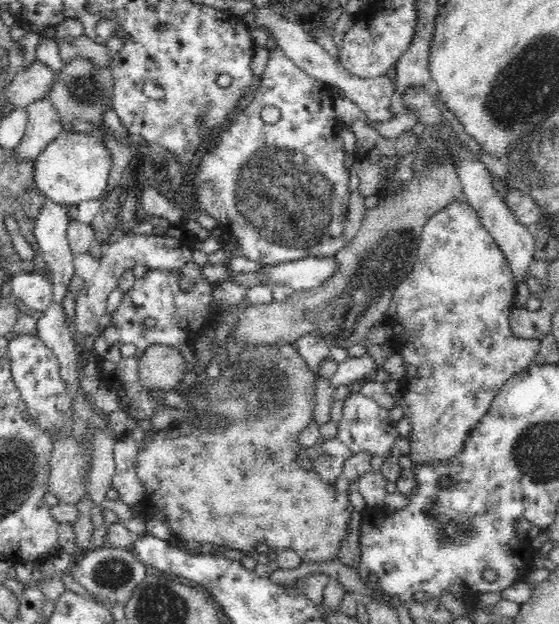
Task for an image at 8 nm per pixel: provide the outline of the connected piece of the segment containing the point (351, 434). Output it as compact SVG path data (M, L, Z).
M354 391L345 398L342 414L342 419L338 422L336 437L352 451L353 455L367 452L379 462L389 454L398 433L394 423L389 420L388 409L380 407L380 403L372 397Z

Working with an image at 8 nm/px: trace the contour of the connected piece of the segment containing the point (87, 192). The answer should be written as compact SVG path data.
M62 132L37 156L34 180L38 190L50 201L64 207L77 206L105 196L110 170L112 153L96 133Z

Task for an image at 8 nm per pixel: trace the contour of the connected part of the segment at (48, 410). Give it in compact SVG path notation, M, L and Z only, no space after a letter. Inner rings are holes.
M20 334L9 340L6 357L11 362L11 375L20 391L22 400L39 416L36 420L44 427L52 425L63 437L69 433L73 420L71 402L73 396L69 394L65 382L59 375L59 362L54 352L40 341L35 334Z

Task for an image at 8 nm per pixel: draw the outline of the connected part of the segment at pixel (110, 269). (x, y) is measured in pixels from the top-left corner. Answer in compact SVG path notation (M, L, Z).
M124 234L116 243L104 247L100 265L96 275L78 293L75 305L74 326L69 329L76 330L74 339L76 342L87 335L92 335L97 331L100 318L106 314L107 297L118 288L120 278L126 270L131 270L134 266L143 265L148 270L160 269L162 271L179 272L192 258L192 249L184 242L175 237L155 236L155 235L133 235Z

